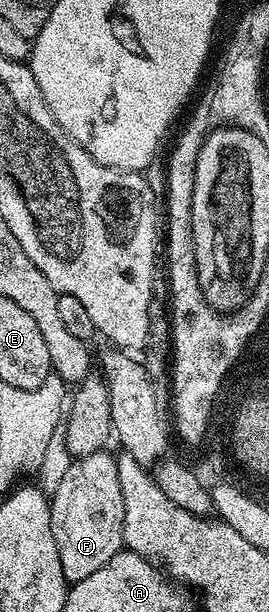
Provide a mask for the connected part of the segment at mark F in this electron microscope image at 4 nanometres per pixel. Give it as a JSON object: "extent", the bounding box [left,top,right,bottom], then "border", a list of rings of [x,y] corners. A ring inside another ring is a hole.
{"extent":[50,474,124,584],"border":[[[70,474],[70,482],[66,482],[66,494],[62,490],[50,498],[50,523],[52,536],[56,536],[56,552],[60,552],[60,568],[67,583],[73,584],[92,576],[103,564],[108,564],[112,556],[123,549],[122,520],[124,518],[124,502],[120,490],[114,490],[114,482],[102,474],[98,482],[78,482],[78,474]],[[86,490],[106,490],[106,494],[98,494],[98,498],[86,498]]]}

